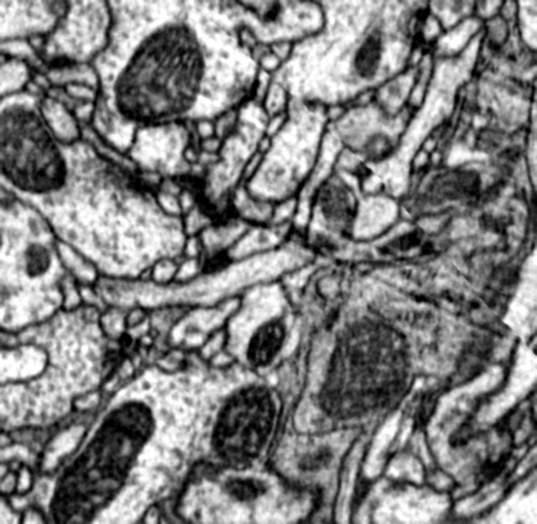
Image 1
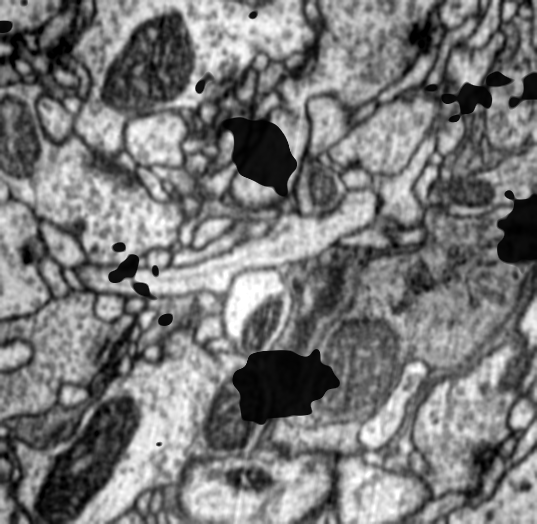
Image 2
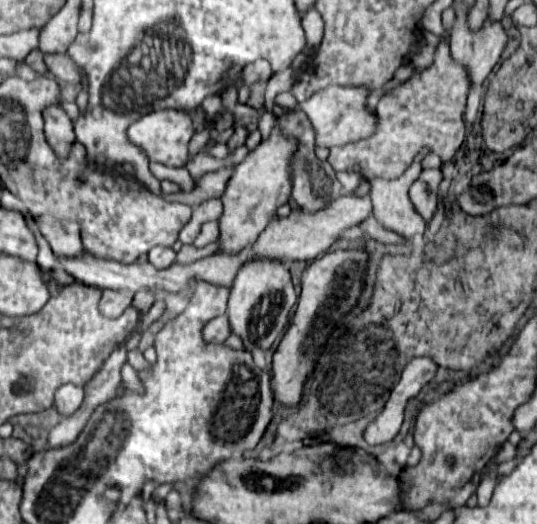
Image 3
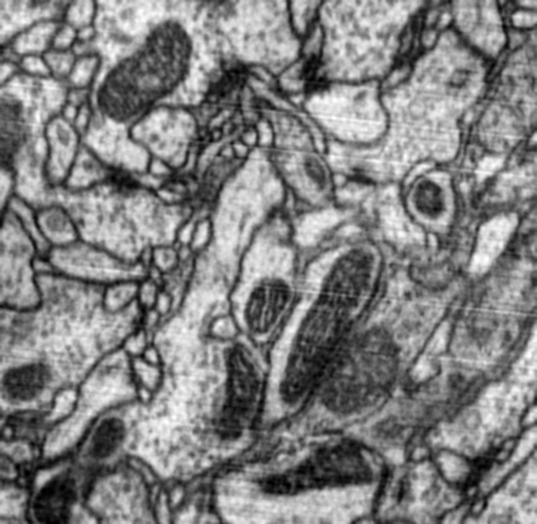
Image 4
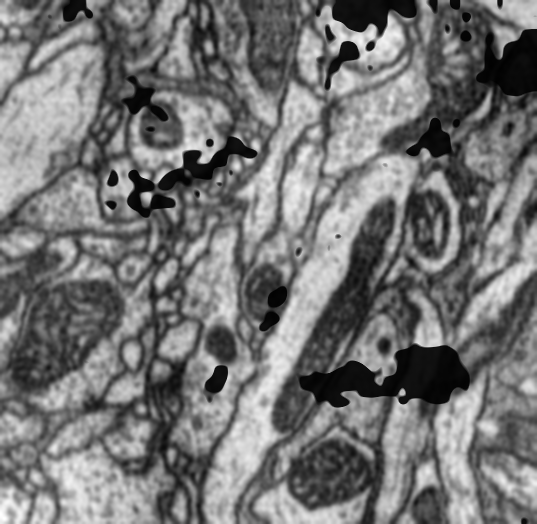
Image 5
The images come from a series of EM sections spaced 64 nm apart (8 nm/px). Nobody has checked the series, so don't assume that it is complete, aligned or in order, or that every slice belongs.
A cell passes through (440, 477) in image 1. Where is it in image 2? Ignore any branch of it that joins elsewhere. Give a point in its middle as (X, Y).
(418, 466)

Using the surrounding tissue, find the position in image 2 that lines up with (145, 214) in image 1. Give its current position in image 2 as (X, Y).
(135, 205)

